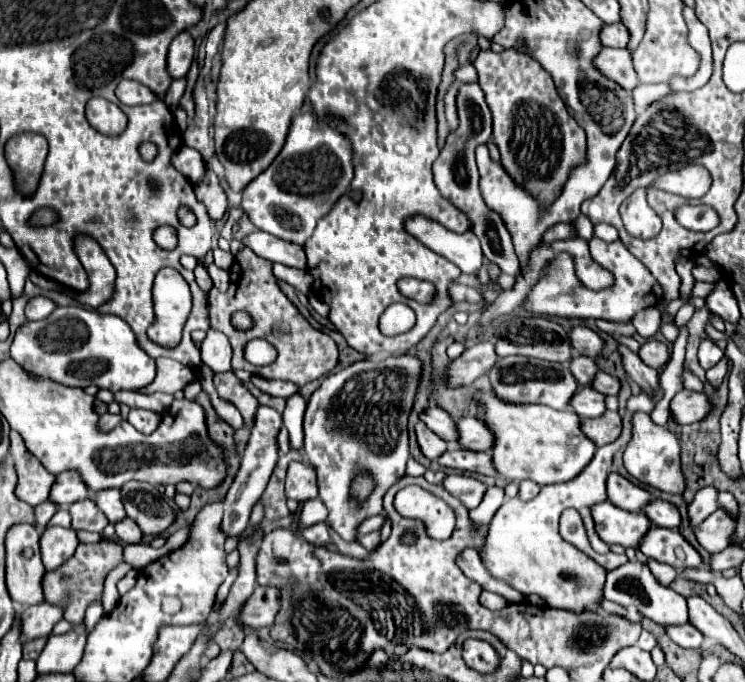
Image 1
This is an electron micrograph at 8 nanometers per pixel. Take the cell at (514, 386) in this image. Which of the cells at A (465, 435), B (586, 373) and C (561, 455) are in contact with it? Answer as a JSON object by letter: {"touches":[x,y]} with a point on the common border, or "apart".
{"A":"apart","B":{"touches":[572,374]},"C":{"touches":[525,403]}}

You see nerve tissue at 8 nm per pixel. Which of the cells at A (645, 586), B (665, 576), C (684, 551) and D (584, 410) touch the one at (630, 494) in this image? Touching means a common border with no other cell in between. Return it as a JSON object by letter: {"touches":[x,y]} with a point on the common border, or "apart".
{"A":"apart","B":"apart","C":"apart","D":"apart"}

